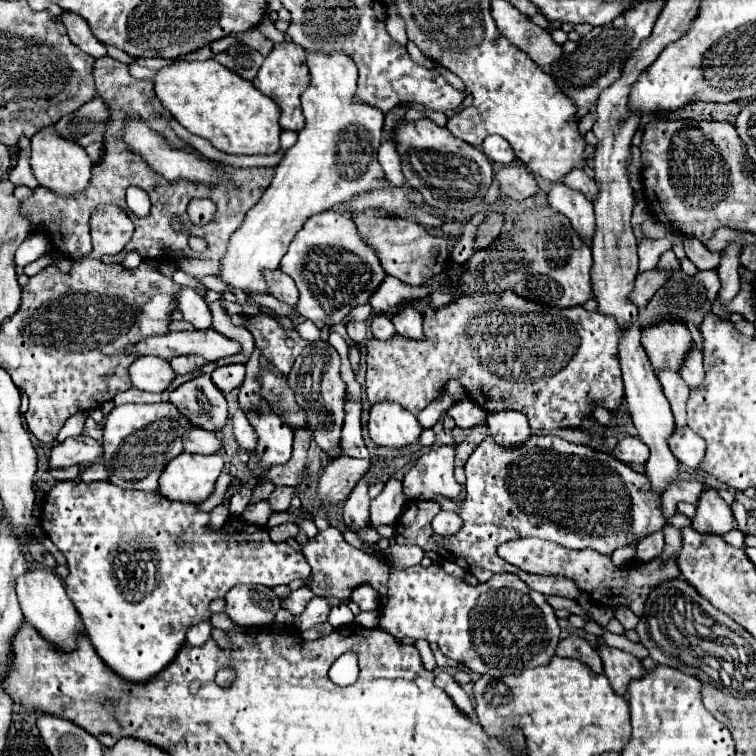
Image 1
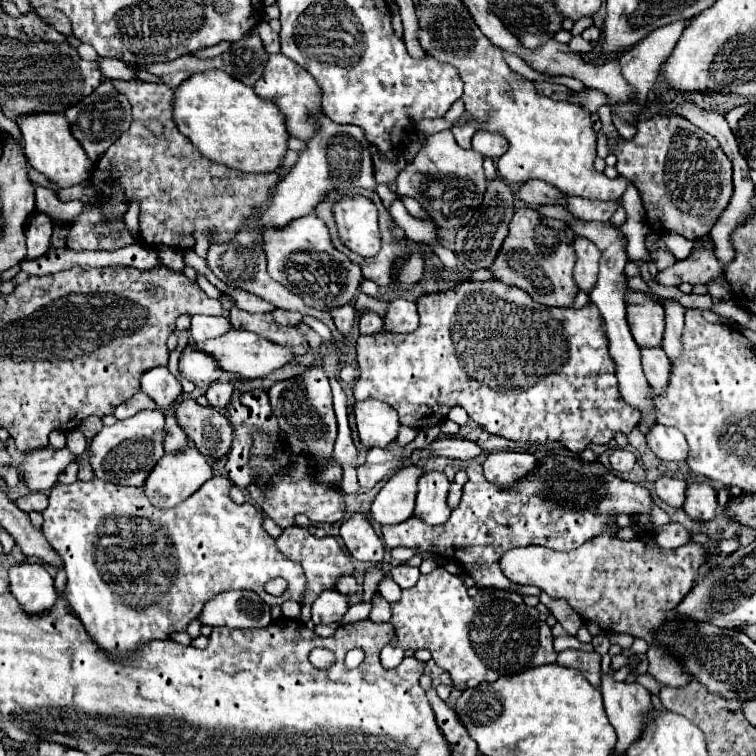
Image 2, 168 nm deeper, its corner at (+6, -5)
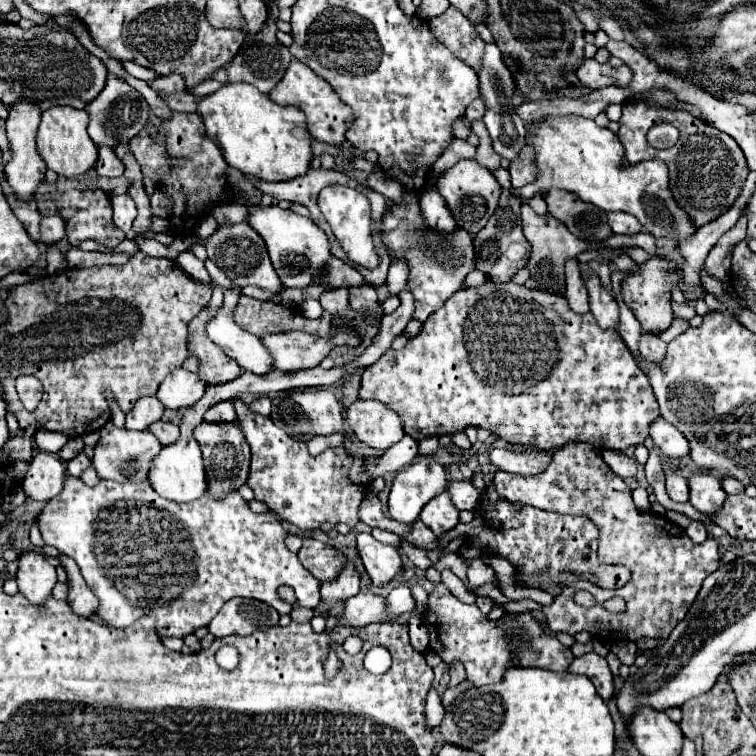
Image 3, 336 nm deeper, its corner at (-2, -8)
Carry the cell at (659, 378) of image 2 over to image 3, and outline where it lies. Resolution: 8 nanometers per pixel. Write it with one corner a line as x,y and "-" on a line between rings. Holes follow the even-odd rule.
643,333
639,339
639,353
651,363
661,363
665,357
667,345
653,333

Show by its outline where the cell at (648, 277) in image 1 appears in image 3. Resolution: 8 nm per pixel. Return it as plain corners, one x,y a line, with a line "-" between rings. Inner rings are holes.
743,215
733,229
729,229
727,233
721,235
721,239
717,241
717,245
711,249
707,261
705,261
705,269
709,271
709,275
717,277
717,279
727,279
729,275
729,267
731,267
731,255
733,255
733,247
737,243
741,243
745,239
745,229
747,229
747,217

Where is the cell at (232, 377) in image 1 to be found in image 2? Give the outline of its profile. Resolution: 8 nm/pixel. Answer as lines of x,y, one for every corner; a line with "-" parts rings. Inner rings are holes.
213,382
207,390
207,400
217,406
217,408
223,408
229,404
229,398
233,394
233,384
231,382

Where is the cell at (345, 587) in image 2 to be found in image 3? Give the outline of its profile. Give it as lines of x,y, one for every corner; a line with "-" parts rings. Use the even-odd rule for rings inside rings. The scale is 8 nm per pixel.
347,561
343,571
333,579
333,581
323,581
321,583
321,603
315,609
315,613
319,615
319,611
325,611
337,603
337,601
345,601
353,595
359,593
359,573
355,571
353,563

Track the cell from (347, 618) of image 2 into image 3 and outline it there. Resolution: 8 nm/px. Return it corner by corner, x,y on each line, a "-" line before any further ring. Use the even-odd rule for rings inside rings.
401,585
401,587
391,589
391,593
389,593
389,597
387,597
387,605
389,605
389,613
412,611
415,603
409,587
407,587
407,585

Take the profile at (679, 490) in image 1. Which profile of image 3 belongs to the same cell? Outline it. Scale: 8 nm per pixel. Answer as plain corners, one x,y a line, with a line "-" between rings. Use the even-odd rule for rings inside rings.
667,475
667,493
673,501
677,503
685,503
689,501
689,487
687,487
687,479
679,477
679,475

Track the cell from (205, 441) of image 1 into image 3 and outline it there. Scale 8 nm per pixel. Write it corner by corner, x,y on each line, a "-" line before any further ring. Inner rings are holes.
155,421
153,425
149,425
149,429
161,441
161,445
171,445
179,437
179,427
171,421

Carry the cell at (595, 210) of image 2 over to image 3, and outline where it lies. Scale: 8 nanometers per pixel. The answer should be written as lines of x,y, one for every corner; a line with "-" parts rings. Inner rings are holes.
609,213
609,225
613,233
619,235
637,235
643,231
641,223
635,217
629,217
625,213

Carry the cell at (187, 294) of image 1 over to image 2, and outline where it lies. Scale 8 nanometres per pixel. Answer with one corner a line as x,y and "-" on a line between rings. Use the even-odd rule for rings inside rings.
193,316
191,320
191,338
201,342
201,340
207,340
207,338
215,338
215,336
221,336
225,334
225,330
229,330
231,324
227,318
223,316

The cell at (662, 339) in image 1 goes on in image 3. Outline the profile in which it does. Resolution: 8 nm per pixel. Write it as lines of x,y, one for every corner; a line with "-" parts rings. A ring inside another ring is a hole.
651,257
645,263
641,263
639,267
635,267
635,269
625,273
625,279
621,281
621,295
623,295
625,305
639,319
643,331
659,333
659,331
665,331
671,325
671,321
673,321
671,291
673,291
675,285
679,285
679,289
685,293
685,297
688,297
688,300
694,301
705,295
705,289
701,285
699,287
685,285
683,277
681,277
681,271
679,269
671,269
669,261
663,259
663,257

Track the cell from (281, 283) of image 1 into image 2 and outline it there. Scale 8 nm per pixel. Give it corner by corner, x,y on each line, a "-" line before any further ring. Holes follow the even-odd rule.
253,218
247,222
245,230
241,230
241,234
237,234
237,238
233,238
233,242
225,242
225,246
211,246
209,254
207,254
207,264
213,270
213,274
219,280
223,280
227,286
251,292
251,294
255,294
255,296
271,302
275,308
293,310
293,312
301,312
301,314
311,314
311,316
320,319
331,330
333,338
335,338
335,344
339,348
343,346
343,336
339,334
328,312
321,312
320,310
305,306
299,296
295,296
291,290
287,290
283,284
275,282
267,274
267,258
265,258
263,246
257,246
257,242
253,242

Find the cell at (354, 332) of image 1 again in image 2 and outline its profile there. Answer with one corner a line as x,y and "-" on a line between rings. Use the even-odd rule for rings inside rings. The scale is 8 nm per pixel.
345,304
337,310
333,310
331,318
333,318
333,322
341,334
349,334
353,328
353,322
355,322
355,308
351,304

